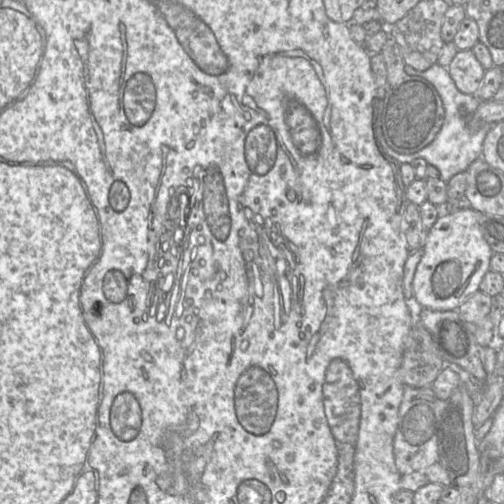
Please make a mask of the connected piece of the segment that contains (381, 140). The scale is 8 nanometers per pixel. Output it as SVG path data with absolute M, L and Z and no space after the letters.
M438 63L433 64L424 71L414 69L412 66L405 64L405 72L410 76L420 76L428 80L437 90L444 107L444 122L440 131L433 141L420 151L413 154L401 154L392 149L386 141L383 133L383 104L375 95L375 113L373 118L374 133L377 139L377 145L382 147L384 151L392 158L400 163L412 163L417 158L423 158L428 164L436 167L440 172L440 179L448 182L455 174L466 171L469 165L476 159L482 157L482 146L488 132L495 124L486 124L478 131L471 131L468 122L472 118L472 114L480 104L480 99L476 95L468 95L458 90L449 75L448 69L440 66Z

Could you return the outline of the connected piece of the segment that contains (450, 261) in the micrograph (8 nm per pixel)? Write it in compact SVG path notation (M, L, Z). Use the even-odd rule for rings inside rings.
M469 207L451 214L441 214L433 224L412 282L413 296L423 308L457 310L472 294L479 291L484 275L490 270L490 259L494 254L480 230L479 215L485 214Z

